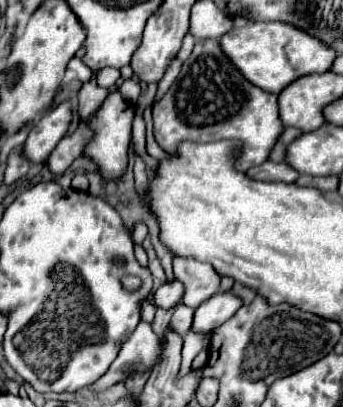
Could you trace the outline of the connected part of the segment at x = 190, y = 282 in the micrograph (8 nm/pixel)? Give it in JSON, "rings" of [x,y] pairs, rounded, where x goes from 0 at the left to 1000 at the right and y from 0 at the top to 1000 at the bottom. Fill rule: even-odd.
{"rings":[[[504,631],[504,666],[522,690],[534,690],[545,720],[534,730],[534,744],[551,754],[574,754],[592,740],[603,740],[615,725],[638,710],[638,676],[627,661],[603,646],[569,641],[569,636],[522,636]]]}

